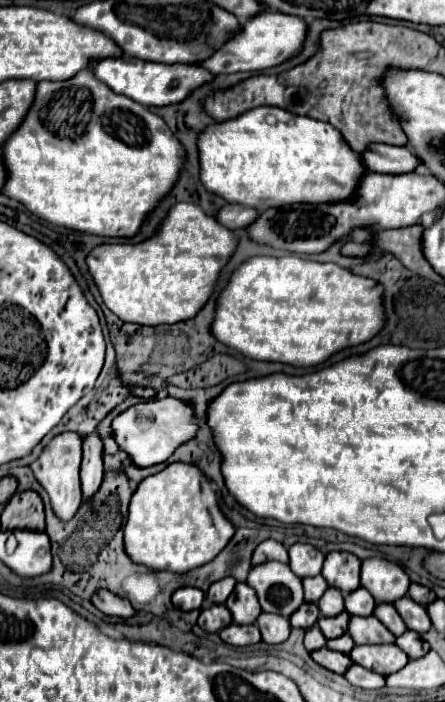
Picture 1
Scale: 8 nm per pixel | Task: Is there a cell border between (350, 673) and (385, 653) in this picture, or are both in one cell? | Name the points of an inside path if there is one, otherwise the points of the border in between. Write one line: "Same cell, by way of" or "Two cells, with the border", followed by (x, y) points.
Two cells, with the border (352, 663), (359, 664), (359, 666), (362, 666), (367, 670), (372, 670), (373, 672), (377, 672), (377, 674), (381, 674), (381, 676), (386, 677)

